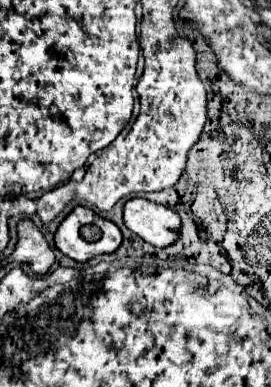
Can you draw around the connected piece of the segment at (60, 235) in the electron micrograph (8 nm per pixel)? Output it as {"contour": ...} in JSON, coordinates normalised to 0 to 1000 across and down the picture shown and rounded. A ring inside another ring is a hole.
{"contour":[[[280,535],[221,576],[199,628],[244,664],[310,680],[347,659],[428,649],[450,628],[450,602],[413,571],[354,556],[339,540]]]}

